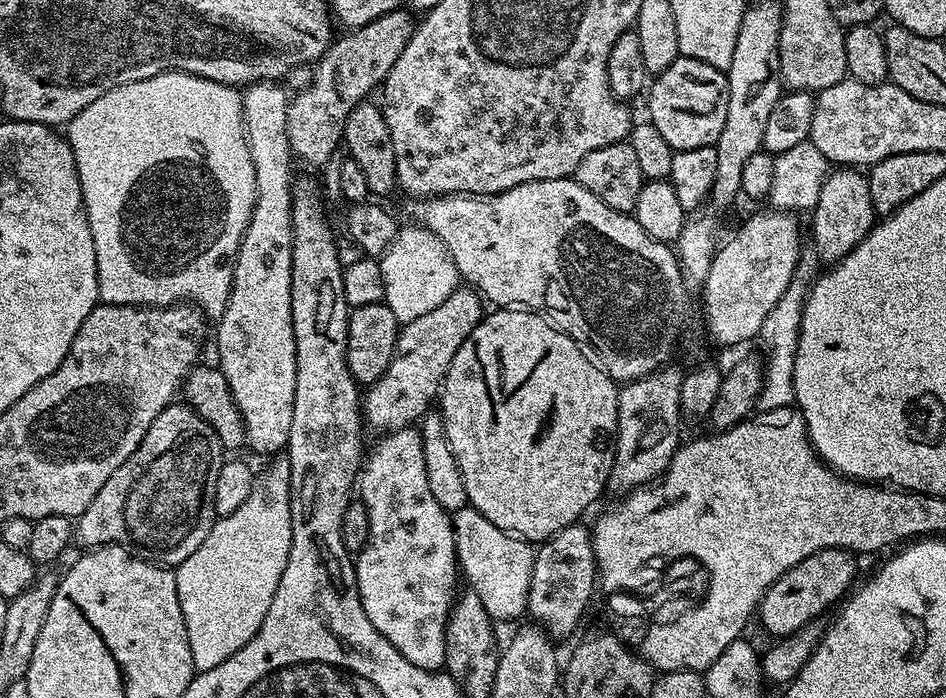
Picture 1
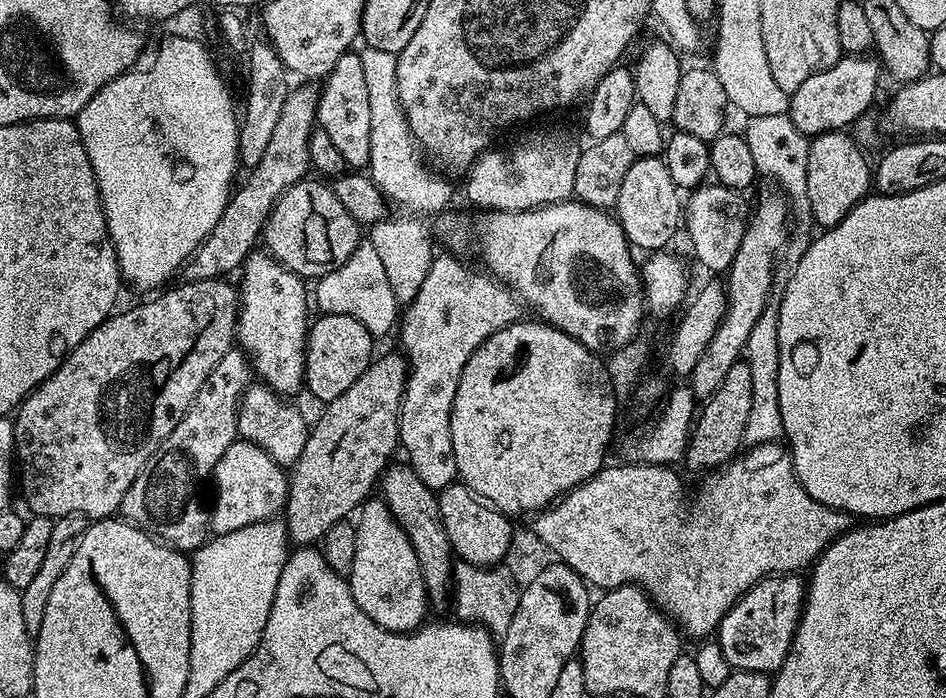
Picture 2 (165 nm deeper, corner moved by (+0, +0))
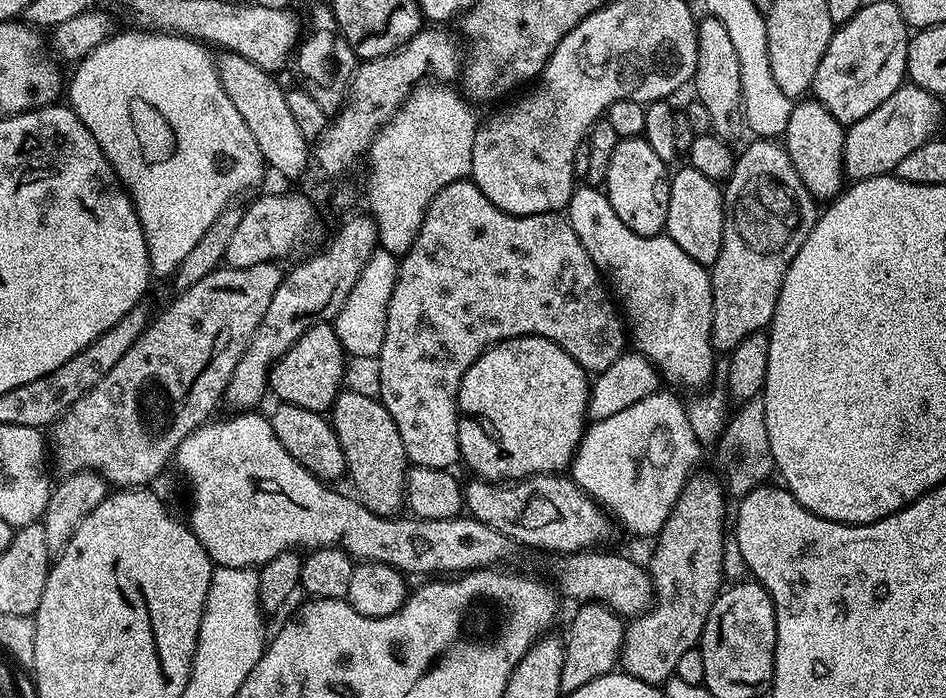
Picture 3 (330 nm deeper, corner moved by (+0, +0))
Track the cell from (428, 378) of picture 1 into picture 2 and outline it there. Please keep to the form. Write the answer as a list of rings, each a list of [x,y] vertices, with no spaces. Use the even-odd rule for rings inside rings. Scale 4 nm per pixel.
[[[396,352],[377,355],[350,390],[323,405],[324,413],[311,425],[306,446],[291,469],[288,501],[282,509],[293,545],[315,545],[323,541],[330,526],[349,519],[373,495],[384,469],[395,457],[392,455],[398,452],[400,407],[409,363]]]

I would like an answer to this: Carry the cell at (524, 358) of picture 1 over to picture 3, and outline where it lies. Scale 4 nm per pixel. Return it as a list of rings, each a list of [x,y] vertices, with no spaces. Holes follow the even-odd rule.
[[[519,336],[513,340],[503,340],[501,344],[494,344],[483,352],[466,370],[466,374],[460,383],[460,393],[456,396],[456,406],[460,421],[458,422],[458,442],[460,443],[460,460],[468,463],[468,468],[479,479],[493,482],[515,482],[523,480],[526,476],[542,476],[545,474],[560,474],[571,465],[576,457],[576,447],[586,431],[586,417],[588,415],[588,389],[590,387],[589,373],[562,346],[558,346],[553,340],[547,340],[541,336]]]

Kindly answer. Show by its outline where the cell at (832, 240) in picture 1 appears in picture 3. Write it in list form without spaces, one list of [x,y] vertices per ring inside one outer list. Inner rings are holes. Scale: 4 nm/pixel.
[[[804,98],[793,103],[790,122],[784,131],[782,144],[798,174],[798,178],[802,178],[802,186],[806,186],[808,193],[817,202],[831,201],[839,196],[845,187],[845,131],[845,125],[839,124],[816,99]]]

